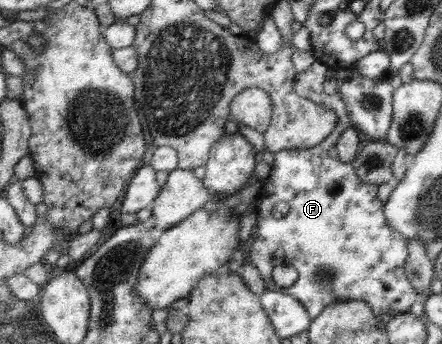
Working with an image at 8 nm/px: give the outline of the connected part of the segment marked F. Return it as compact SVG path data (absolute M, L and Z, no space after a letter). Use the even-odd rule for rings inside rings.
M316 62L312 64L307 70L300 72L294 77L293 90L300 95L300 97L309 99L316 104L322 105L322 107L330 106L330 108L338 114L338 126L336 128L335 135L334 137L323 140L322 143L318 143L318 145L314 145L314 147L309 147L308 149L292 148L285 152L278 151L275 153L275 160L274 163L271 164L270 175L264 179L262 188L259 191L259 198L257 200L258 231L256 231L256 239L254 239L252 247L250 247L249 257L252 264L259 270L260 276L266 285L266 290L279 291L280 293L284 292L286 295L292 295L294 299L298 299L298 301L304 305L304 309L306 309L308 315L312 319L317 315L320 315L320 312L324 309L324 307L330 305L330 303L334 303L334 301L354 301L354 299L368 303L368 305L370 305L370 309L372 309L372 313L374 313L374 315L378 318L388 312L392 314L406 313L416 300L420 300L420 296L416 293L416 291L414 291L414 287L412 287L405 275L405 264L408 257L407 241L402 235L400 235L400 233L393 231L387 225L385 219L385 203L380 201L378 198L378 186L360 181L360 179L358 179L356 169L354 169L351 162L343 162L342 160L334 159L328 154L330 147L335 146L335 143L337 142L336 138L339 138L340 135L344 133L344 129L352 127L350 123L350 116L348 116L348 112L346 111L346 104L344 104L340 95L338 93L329 95L324 92L324 86L322 83L326 81L326 73L328 73L328 70L329 69L322 63ZM278 202L286 202L290 204L290 212L283 217L282 220L275 220L272 216L272 210ZM281 264L292 265L292 267L296 268L296 271L298 272L298 280L289 288L276 286L272 279L273 269Z

